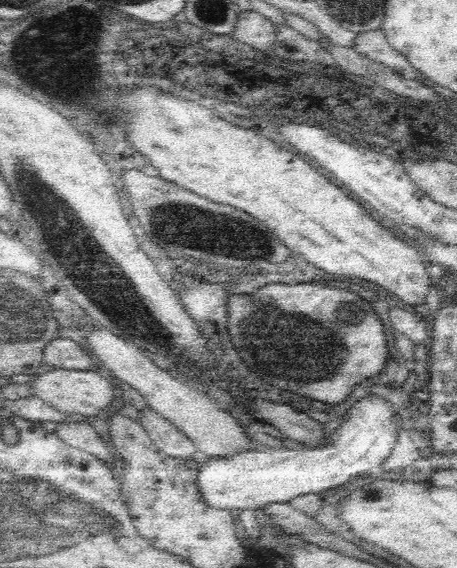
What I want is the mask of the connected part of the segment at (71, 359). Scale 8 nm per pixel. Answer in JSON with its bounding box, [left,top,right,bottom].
[43,336,99,371]

